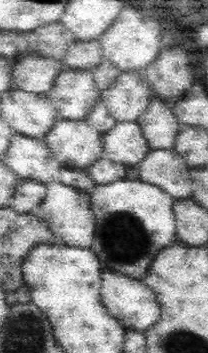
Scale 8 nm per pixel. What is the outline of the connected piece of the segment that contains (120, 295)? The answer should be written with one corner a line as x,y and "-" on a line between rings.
103,269
102,303
126,329
145,334
161,318
161,305
142,281

